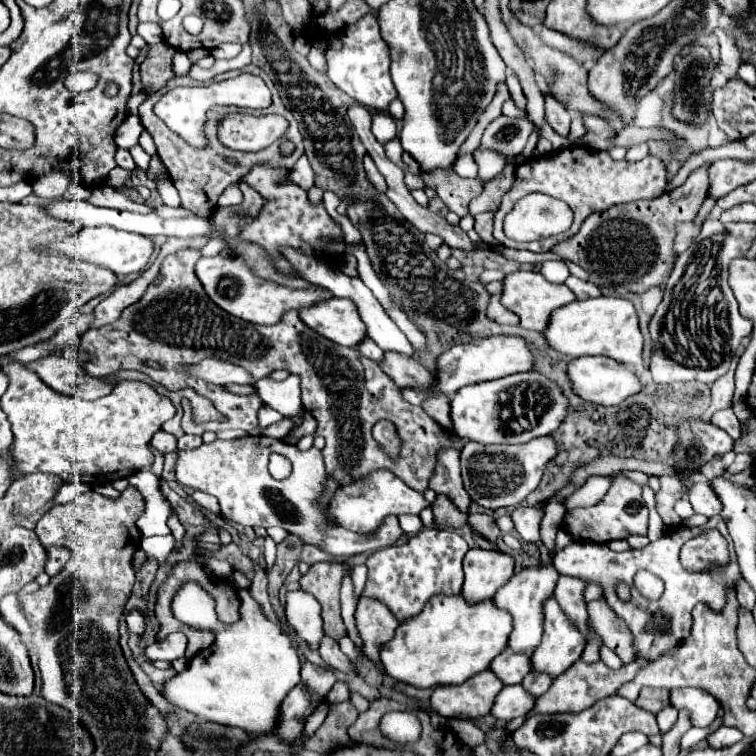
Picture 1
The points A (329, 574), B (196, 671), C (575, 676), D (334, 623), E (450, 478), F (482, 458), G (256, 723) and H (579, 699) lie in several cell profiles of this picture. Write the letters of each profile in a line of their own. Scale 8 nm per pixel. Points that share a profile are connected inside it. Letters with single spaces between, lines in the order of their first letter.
A D
B G
C H
E
F

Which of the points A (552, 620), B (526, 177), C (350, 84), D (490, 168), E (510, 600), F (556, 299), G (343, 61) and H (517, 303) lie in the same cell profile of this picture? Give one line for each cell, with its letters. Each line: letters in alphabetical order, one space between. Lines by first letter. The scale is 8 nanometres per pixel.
A
B
C G
D
E
F H

